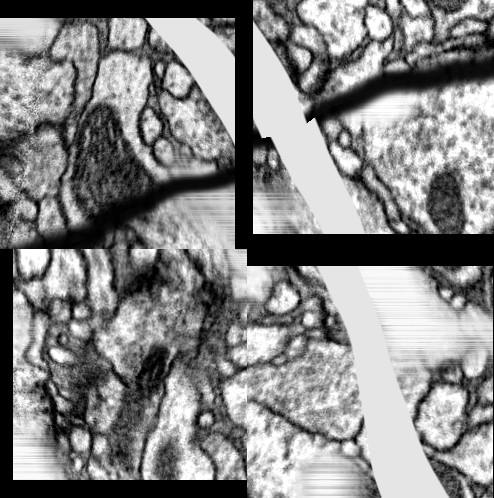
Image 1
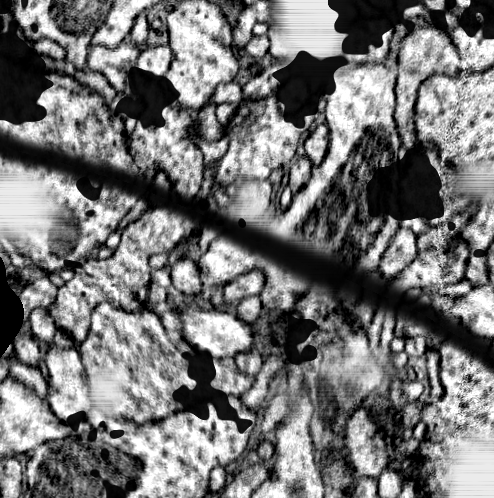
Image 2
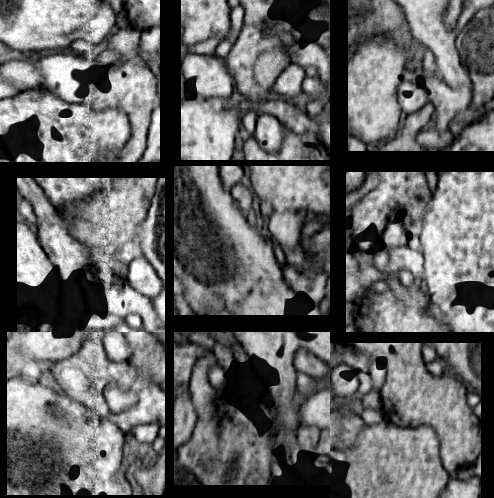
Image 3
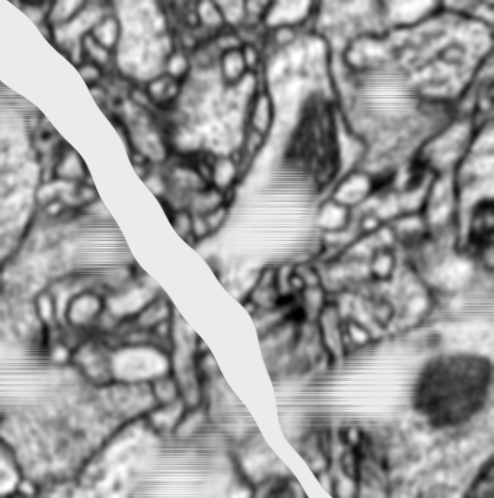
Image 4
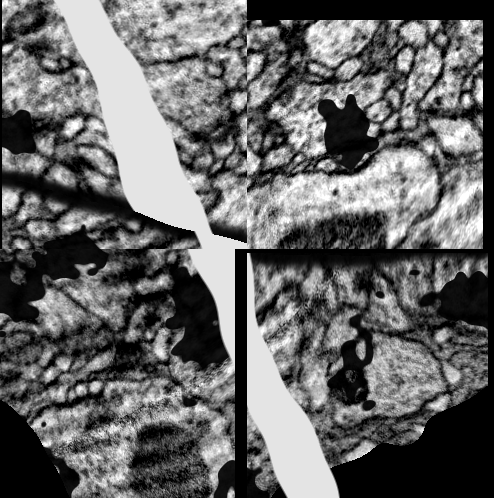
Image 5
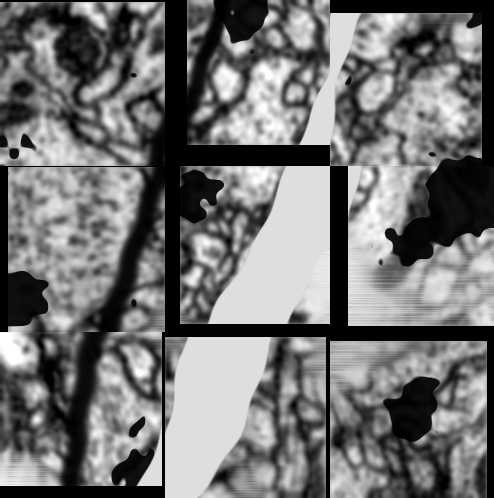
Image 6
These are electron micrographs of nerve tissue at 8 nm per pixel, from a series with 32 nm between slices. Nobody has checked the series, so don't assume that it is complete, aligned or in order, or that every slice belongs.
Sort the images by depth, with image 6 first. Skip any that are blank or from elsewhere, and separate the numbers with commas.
6, 5, 4, 3, 2, 1

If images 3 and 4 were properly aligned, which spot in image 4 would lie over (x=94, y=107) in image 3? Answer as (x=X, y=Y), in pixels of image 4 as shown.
(x=383, y=30)

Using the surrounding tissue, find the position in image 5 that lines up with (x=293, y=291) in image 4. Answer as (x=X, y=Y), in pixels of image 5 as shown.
(x=157, y=260)

